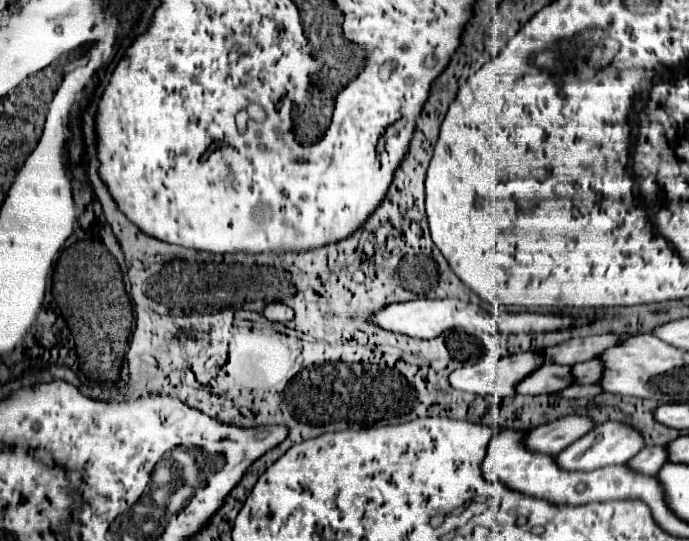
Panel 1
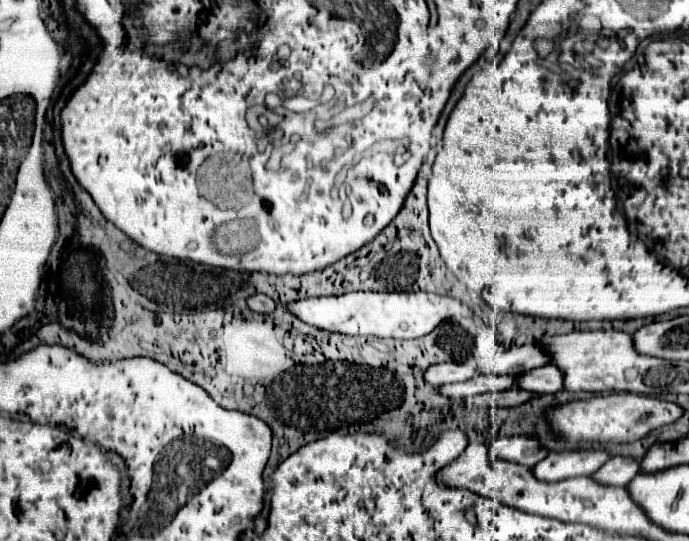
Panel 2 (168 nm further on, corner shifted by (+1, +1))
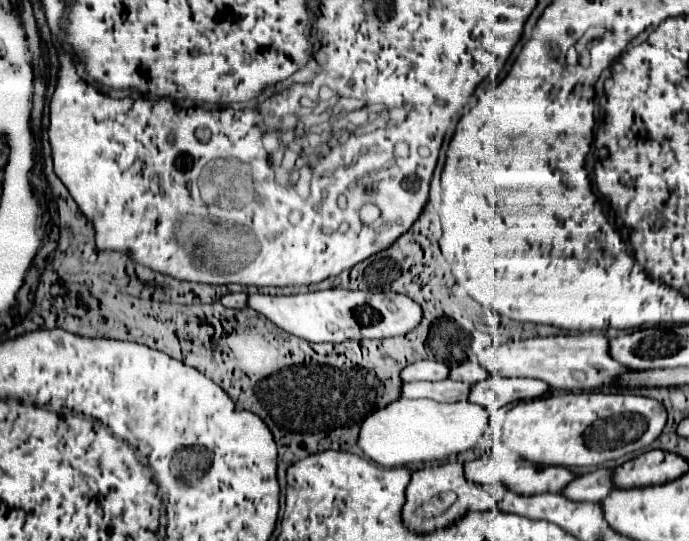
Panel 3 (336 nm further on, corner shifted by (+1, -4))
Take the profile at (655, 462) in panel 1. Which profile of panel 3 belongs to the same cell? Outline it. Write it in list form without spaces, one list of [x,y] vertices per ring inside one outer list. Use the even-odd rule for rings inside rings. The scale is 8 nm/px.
[[[600,468],[584,476],[578,476],[562,488],[562,496],[568,496],[568,500],[574,502],[600,502],[614,490],[610,476],[610,468]]]

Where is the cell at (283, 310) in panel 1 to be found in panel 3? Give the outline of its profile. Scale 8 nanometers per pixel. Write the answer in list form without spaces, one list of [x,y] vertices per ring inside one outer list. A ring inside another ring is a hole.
[[[246,292],[240,294],[226,294],[224,298],[220,298],[220,304],[228,306],[228,308],[246,308]]]

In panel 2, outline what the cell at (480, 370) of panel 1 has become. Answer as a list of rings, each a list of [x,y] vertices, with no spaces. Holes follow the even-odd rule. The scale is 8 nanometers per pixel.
[[[440,363],[430,369],[426,369],[426,381],[434,387],[442,387],[448,383],[462,383],[476,375],[474,365],[466,363]]]

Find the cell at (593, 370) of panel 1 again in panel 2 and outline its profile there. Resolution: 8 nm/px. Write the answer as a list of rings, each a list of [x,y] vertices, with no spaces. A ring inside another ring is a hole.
[[[556,365],[538,367],[530,373],[522,373],[522,383],[518,383],[518,389],[536,393],[558,393],[564,389],[564,373]]]

